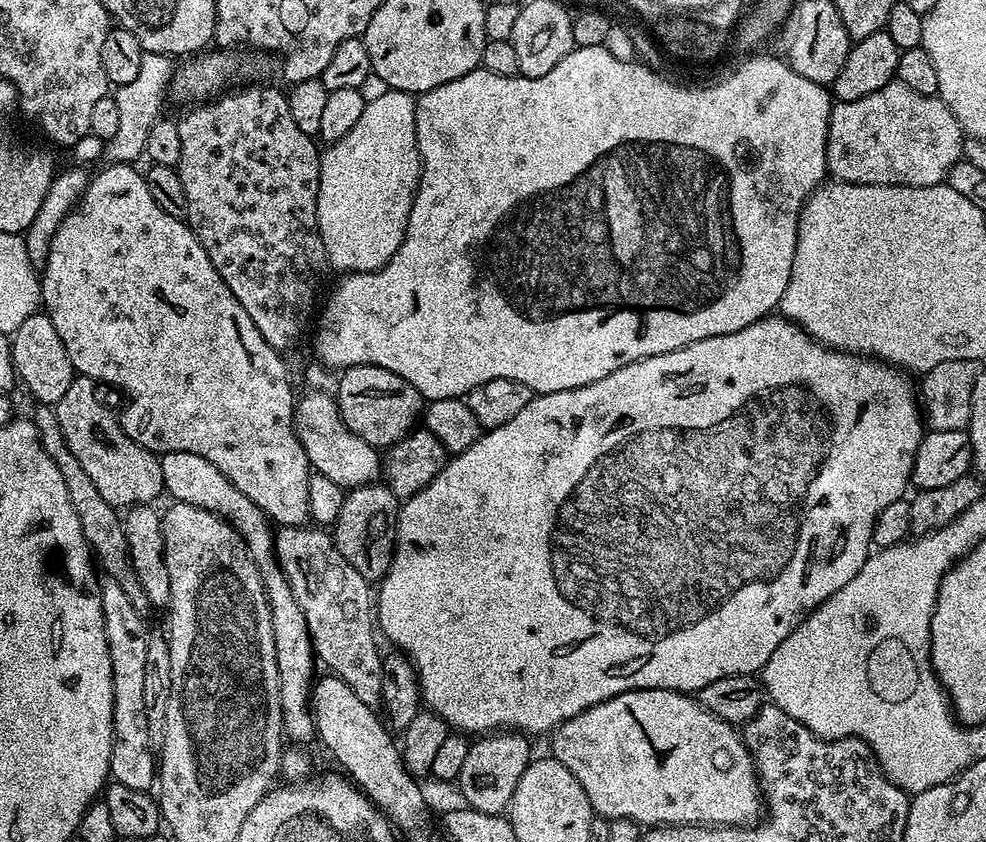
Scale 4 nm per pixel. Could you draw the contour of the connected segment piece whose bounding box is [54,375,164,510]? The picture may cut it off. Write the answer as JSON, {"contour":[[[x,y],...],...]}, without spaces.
{"contour":[[[77,375],[66,389],[66,394],[54,405],[62,438],[70,446],[70,454],[78,458],[82,470],[94,481],[102,498],[117,510],[127,510],[135,504],[152,504],[164,492],[162,466],[157,453],[144,448],[130,438],[120,425],[117,413],[112,413],[96,393],[97,381],[91,376]]]}

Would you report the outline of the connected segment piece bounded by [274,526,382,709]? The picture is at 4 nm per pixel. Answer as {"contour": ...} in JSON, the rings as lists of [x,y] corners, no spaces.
{"contour":[[[320,526],[281,527],[274,536],[276,560],[298,606],[302,606],[317,661],[323,667],[325,664],[331,675],[346,682],[366,706],[379,709],[382,651],[376,645],[374,631],[374,588],[342,558],[335,539],[324,532],[327,531]]]}

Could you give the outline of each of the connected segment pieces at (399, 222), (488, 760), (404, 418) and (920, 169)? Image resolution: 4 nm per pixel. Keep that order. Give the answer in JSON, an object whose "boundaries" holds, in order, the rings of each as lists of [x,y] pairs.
{"boundaries":[[[[392,89],[387,90],[385,94],[372,102],[365,104],[363,112],[358,121],[354,124],[350,133],[344,135],[338,142],[329,145],[322,153],[320,157],[320,181],[318,182],[318,230],[322,234],[322,242],[324,243],[324,249],[328,255],[328,263],[334,269],[337,268],[337,273],[347,274],[350,272],[376,272],[381,268],[390,257],[392,257],[398,250],[398,246],[402,246],[402,238],[406,234],[406,226],[408,225],[408,219],[410,218],[410,206],[414,202],[416,197],[416,186],[420,183],[420,151],[417,150],[417,130],[416,130],[416,103],[415,97],[409,92],[394,91]]],[[[497,730],[469,743],[458,781],[460,792],[464,795],[463,803],[467,807],[486,814],[500,814],[511,805],[518,778],[522,778],[526,766],[534,759],[528,740],[527,735],[516,730]]],[[[369,364],[345,368],[339,376],[340,385],[334,389],[336,405],[342,414],[342,422],[346,422],[362,442],[383,450],[397,444],[417,427],[426,401],[414,386],[410,386],[410,382],[406,382],[406,378],[398,378],[398,374],[390,370],[382,370],[382,366]]],[[[891,80],[882,90],[866,94],[866,98],[833,103],[826,138],[827,175],[845,184],[905,184],[915,188],[943,184],[948,179],[950,166],[964,155],[965,139],[958,118],[954,118],[950,106],[938,95],[918,94],[918,90],[910,90],[901,80]]]]}

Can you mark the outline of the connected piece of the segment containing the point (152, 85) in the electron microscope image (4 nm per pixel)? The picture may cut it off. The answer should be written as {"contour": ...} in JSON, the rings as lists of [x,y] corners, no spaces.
{"contour":[[[144,52],[137,77],[132,82],[113,91],[112,95],[117,103],[119,121],[117,133],[104,143],[102,158],[107,165],[132,164],[136,162],[136,159],[143,157],[149,130],[152,129],[161,115],[160,110],[164,96],[167,97],[173,71],[174,62],[171,57],[160,55],[157,52]]]}

